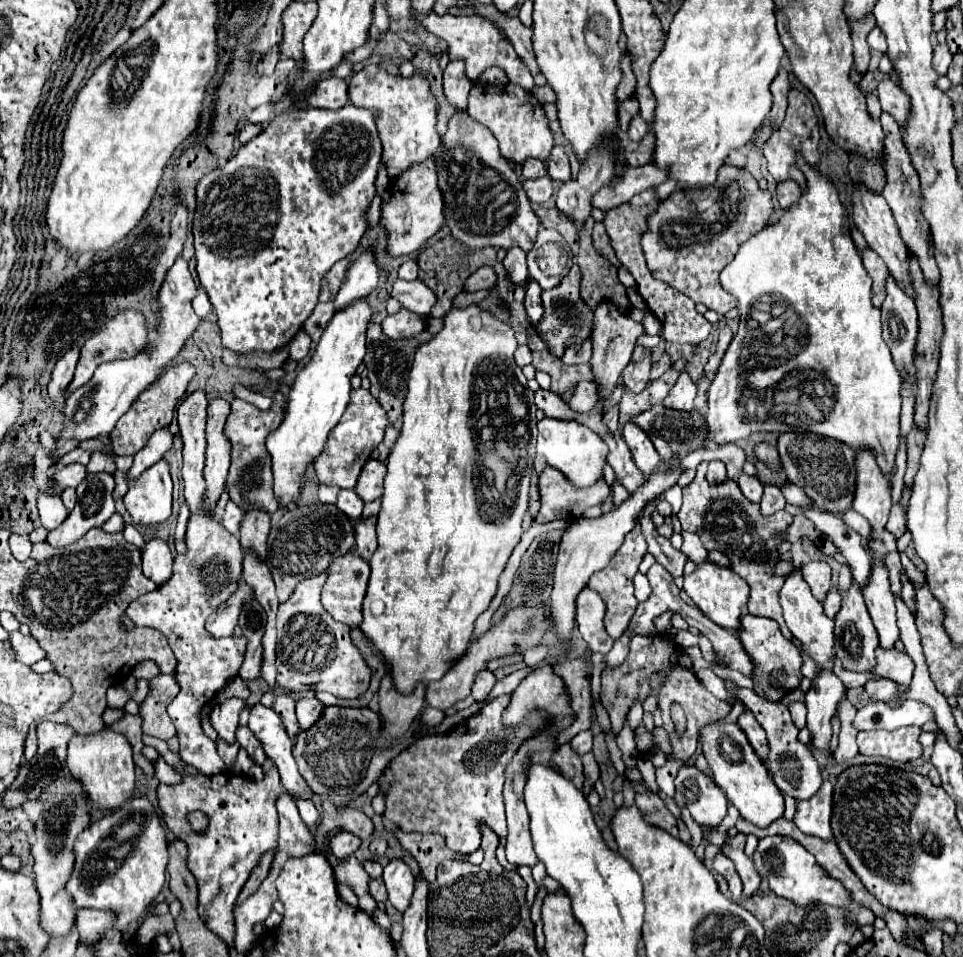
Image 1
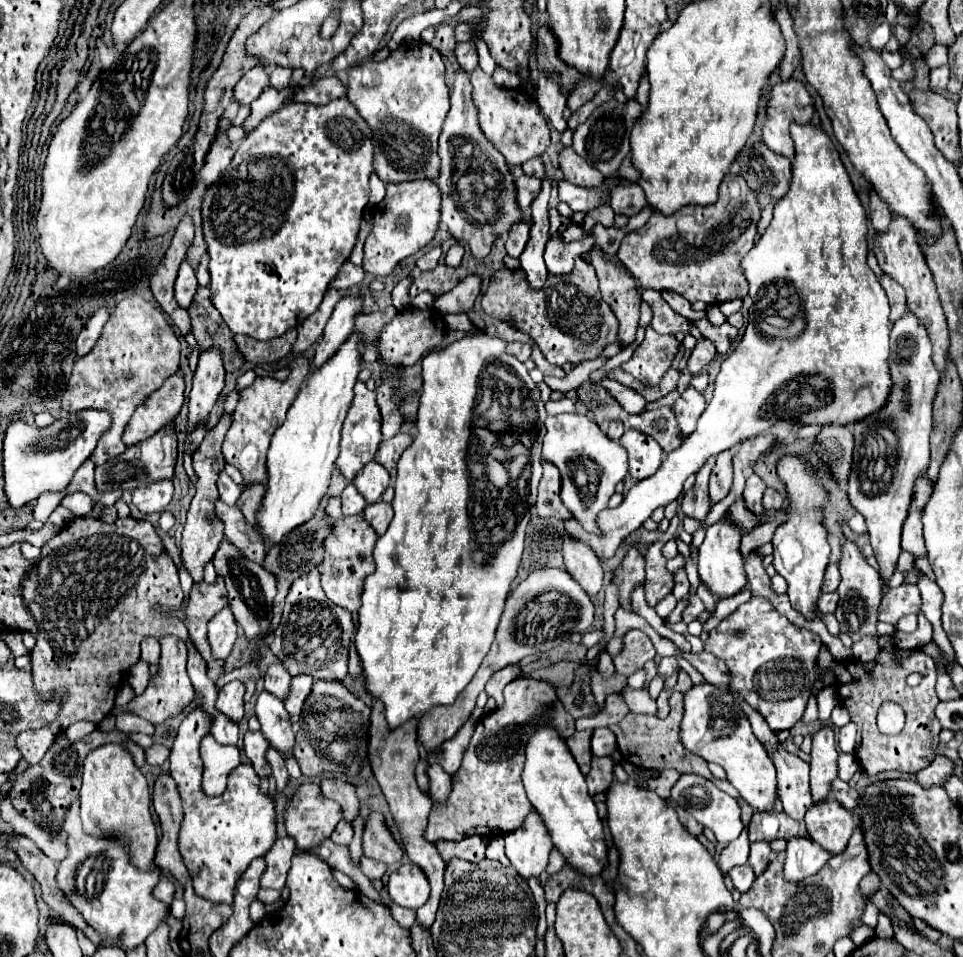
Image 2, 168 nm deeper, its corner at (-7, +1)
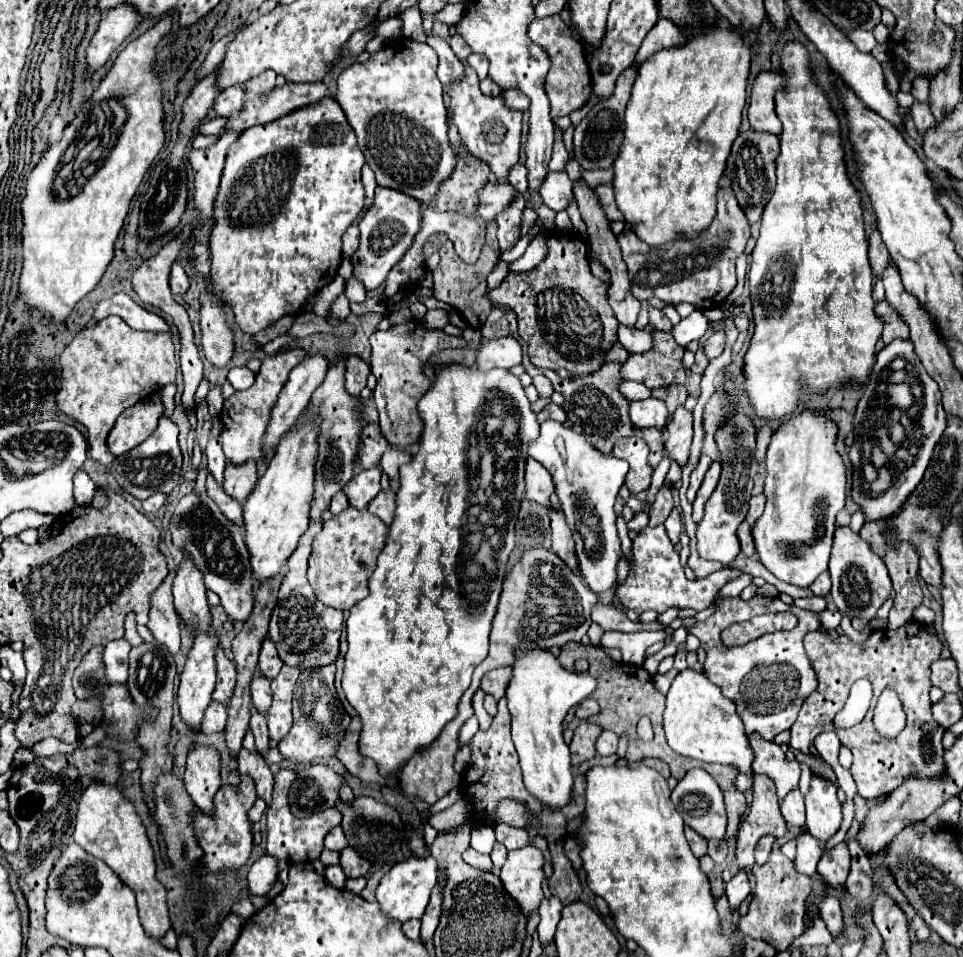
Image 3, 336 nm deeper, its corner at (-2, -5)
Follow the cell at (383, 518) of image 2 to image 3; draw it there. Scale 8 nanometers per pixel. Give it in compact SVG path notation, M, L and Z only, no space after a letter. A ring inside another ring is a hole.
M381 491L367 507L367 511L371 511L373 515L379 515L379 519L383 523L387 523L387 527L393 521L393 511L395 511L395 493L389 491Z

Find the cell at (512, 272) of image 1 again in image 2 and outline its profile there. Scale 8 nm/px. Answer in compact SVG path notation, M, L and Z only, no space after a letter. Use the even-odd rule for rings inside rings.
M516 221L516 225L508 229L508 233L504 235L504 241L506 241L506 251L510 257L520 257L520 253L524 251L528 243L528 231L530 231L528 221Z

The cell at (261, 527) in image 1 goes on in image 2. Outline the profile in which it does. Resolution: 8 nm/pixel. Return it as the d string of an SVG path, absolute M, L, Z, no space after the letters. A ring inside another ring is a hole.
M256 483L256 485L242 485L242 493L240 493L240 501L236 501L236 505L240 507L240 511L244 513L244 517L256 525L256 509L260 507L260 501L264 497L264 485Z

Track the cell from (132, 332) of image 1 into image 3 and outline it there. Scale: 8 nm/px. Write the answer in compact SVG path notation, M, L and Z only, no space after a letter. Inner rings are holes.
M117 315L103 319L99 325L81 329L73 343L65 347L59 361L63 379L61 391L57 393L57 407L61 413L87 427L89 455L101 465L109 465L115 459L107 447L107 437L115 419L143 397L175 383L177 373L171 333L137 331Z

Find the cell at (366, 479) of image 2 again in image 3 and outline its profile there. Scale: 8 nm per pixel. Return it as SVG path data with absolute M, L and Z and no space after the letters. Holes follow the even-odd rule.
M377 467L359 471L343 489L349 497L349 503L357 509L365 509L381 491L379 479L381 479L381 471Z

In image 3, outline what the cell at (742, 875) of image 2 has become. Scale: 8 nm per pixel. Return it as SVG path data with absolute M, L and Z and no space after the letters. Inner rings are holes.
M739 871L727 883L727 899L729 899L731 907L739 907L747 895L749 895L749 879L747 879L745 871Z

